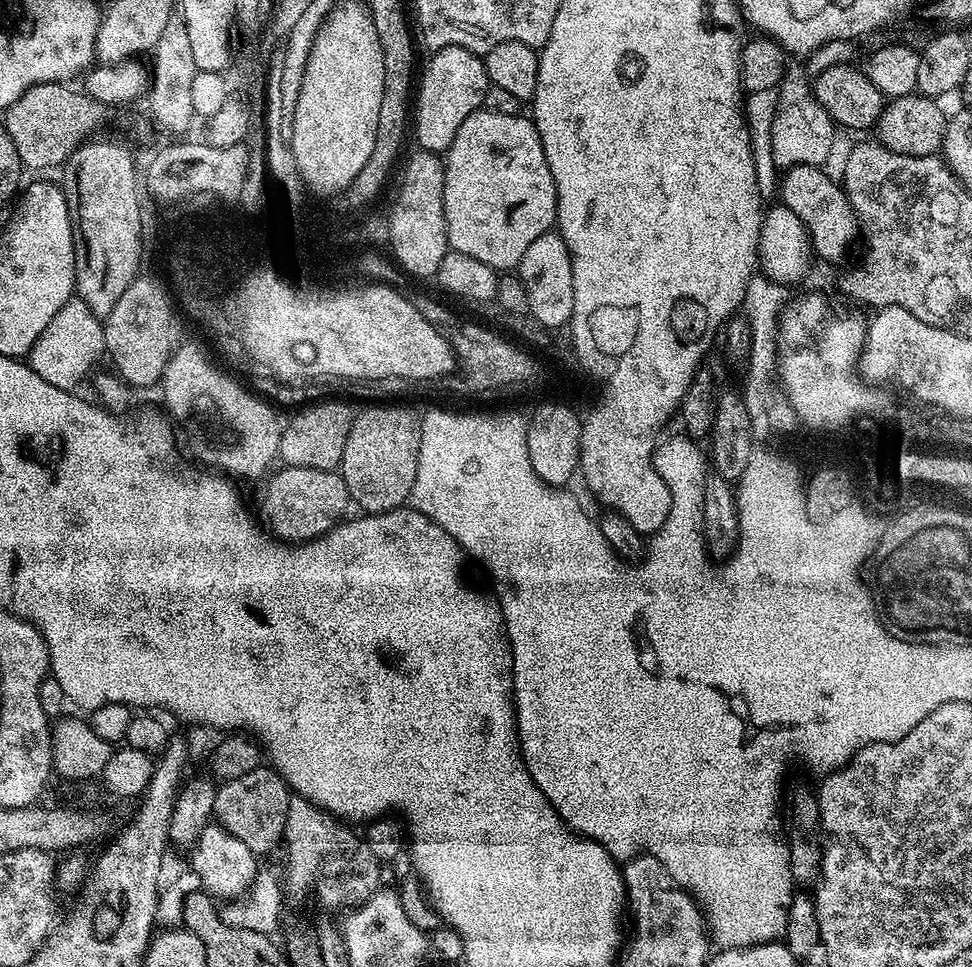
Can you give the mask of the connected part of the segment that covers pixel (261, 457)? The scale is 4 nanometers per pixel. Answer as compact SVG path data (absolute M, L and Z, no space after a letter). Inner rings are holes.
M184 344L181 348L179 345L173 351L158 388L159 391L164 391L163 411L167 419L178 429L183 447L186 452L188 447L187 455L193 461L201 460L204 463L201 465L205 469L227 474L237 481L256 480L264 471L267 473L273 467L272 459L275 461L280 454L282 431L282 420L276 417L275 410L271 408L273 405L267 399L259 400L250 389L243 388L234 377L219 372L194 345Z

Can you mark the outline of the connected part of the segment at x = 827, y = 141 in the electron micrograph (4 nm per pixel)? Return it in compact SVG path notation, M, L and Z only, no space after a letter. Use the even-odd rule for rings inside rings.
M796 58L791 59L777 89L774 123L771 127L771 153L774 154L777 169L787 170L793 164L801 164L805 160L809 164L823 165L832 150L834 131L836 125L817 99L810 74L808 78L803 64Z

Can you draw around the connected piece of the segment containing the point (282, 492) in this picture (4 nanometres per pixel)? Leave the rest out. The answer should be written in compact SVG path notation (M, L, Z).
M281 467L281 472L271 473L272 481L264 492L264 516L273 537L285 542L317 540L325 532L345 519L344 511L350 508L346 482L339 471L313 468Z

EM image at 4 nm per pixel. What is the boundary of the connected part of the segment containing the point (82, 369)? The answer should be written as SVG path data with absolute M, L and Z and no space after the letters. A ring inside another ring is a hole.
M73 298L66 302L66 306L62 306L62 310L58 310L58 314L54 314L54 318L50 318L50 324L46 326L46 330L42 330L38 342L34 342L34 346L29 350L26 363L34 370L34 374L38 374L38 378L46 378L50 386L72 390L77 387L75 384L87 374L92 363L102 356L103 352L104 326L101 317L92 313L87 300Z

